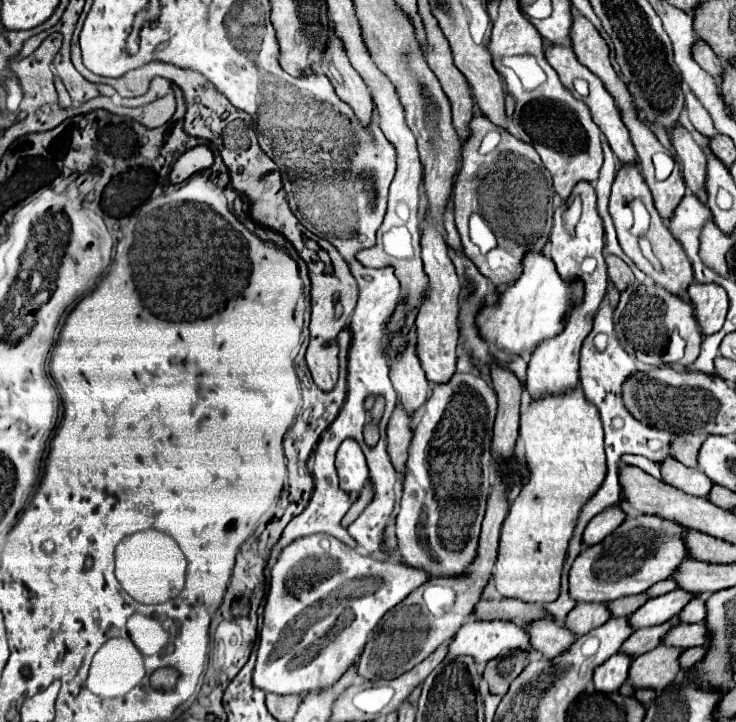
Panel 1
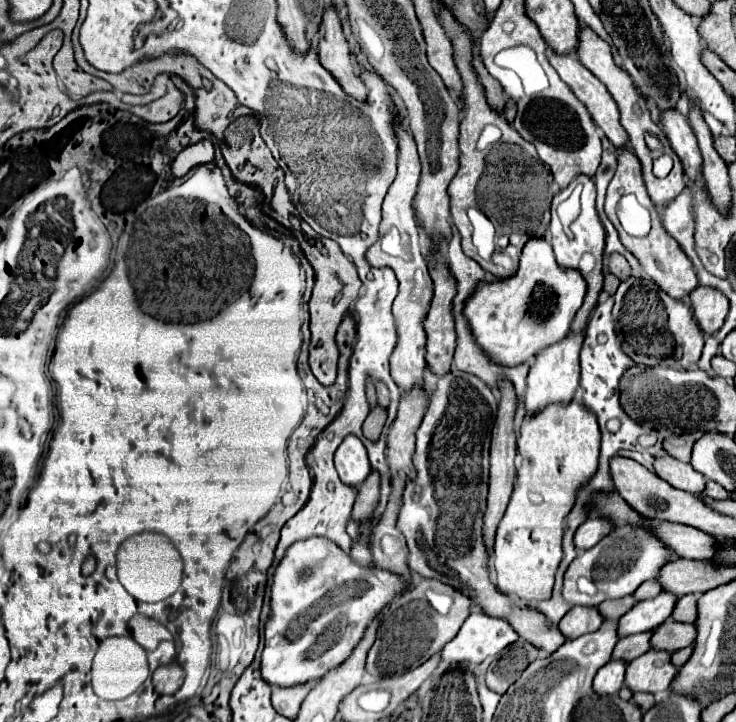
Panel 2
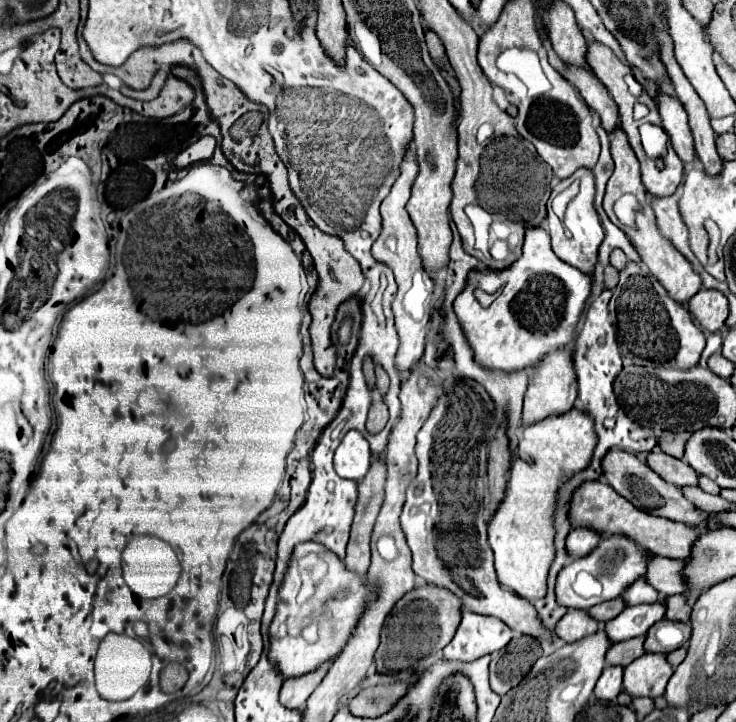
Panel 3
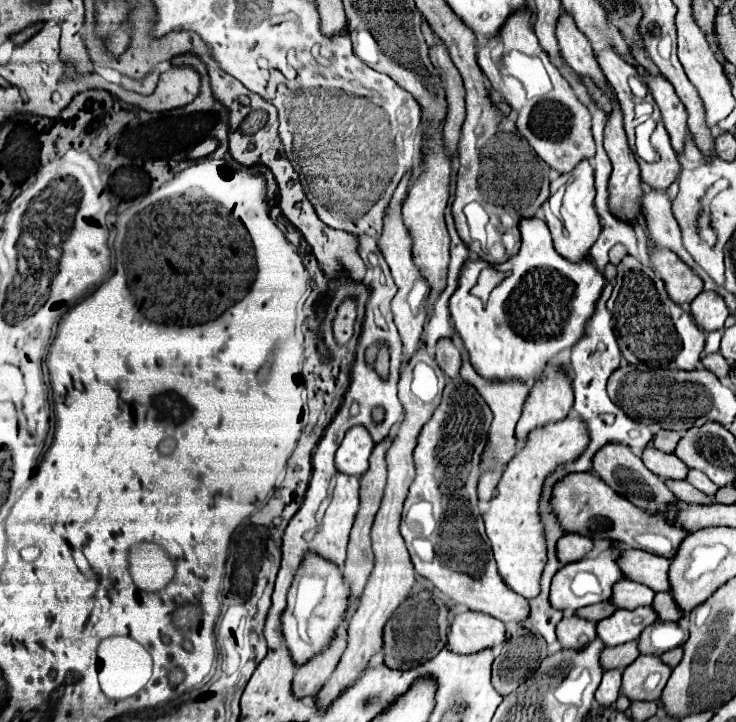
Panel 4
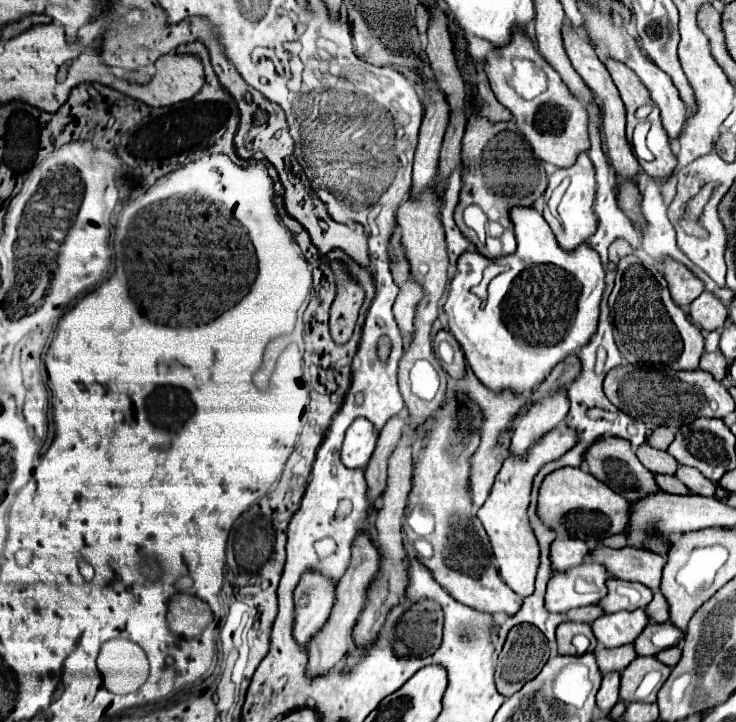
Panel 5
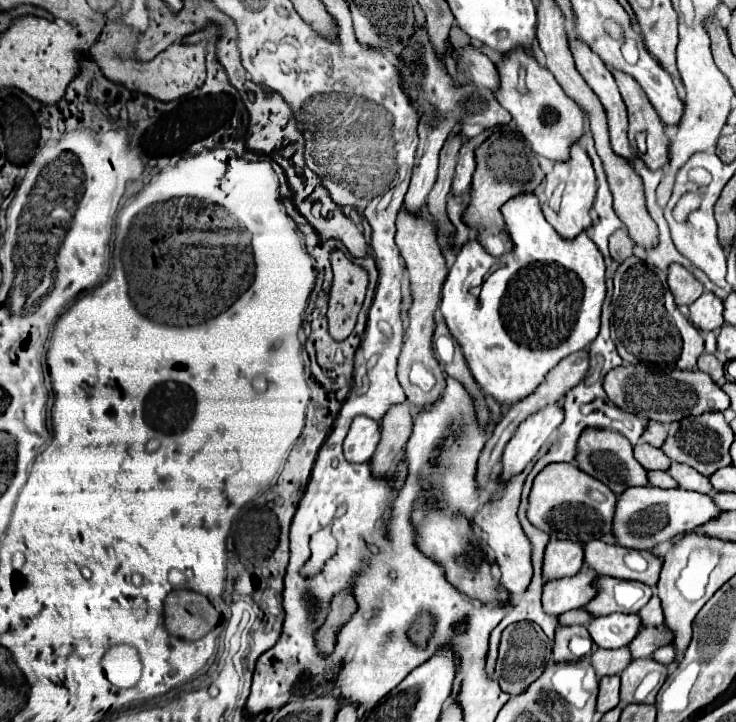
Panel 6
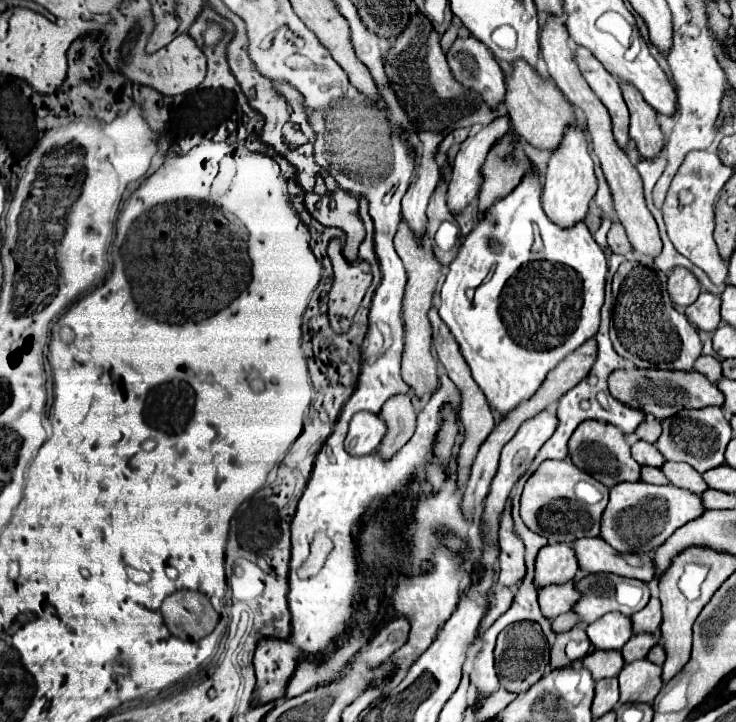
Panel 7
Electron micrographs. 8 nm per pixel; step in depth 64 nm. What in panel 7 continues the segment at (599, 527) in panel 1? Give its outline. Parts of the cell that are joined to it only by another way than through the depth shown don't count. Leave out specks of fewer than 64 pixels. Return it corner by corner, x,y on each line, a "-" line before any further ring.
552,544
544,546
536,556
536,572
534,572
534,586
544,588
550,584
566,584
578,572
576,558
572,556
570,546

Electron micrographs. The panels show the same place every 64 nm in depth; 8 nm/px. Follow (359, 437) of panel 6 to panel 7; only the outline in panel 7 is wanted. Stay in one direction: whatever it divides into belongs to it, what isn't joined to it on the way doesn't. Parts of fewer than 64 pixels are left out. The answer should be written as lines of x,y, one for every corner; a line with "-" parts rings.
358,412
350,420
350,432
346,436
346,448
352,456
364,456
374,452
386,436
386,422
372,412

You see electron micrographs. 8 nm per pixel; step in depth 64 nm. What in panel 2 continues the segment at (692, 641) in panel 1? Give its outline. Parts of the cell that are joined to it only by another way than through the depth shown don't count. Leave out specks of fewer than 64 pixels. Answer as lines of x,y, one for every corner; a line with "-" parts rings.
666,620
658,628
654,628
652,638
650,638
650,646
654,650
676,652
676,650
680,650
684,646
690,646
694,638
696,638
694,624
680,624
680,622

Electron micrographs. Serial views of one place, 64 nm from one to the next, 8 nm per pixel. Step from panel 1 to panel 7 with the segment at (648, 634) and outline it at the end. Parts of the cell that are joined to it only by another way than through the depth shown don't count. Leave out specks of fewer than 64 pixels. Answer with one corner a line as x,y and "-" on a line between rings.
594,650
582,658
582,666
588,668
592,674
592,680
598,682
602,678
618,676
618,672
624,666
624,660
620,656
620,650
610,650
610,652

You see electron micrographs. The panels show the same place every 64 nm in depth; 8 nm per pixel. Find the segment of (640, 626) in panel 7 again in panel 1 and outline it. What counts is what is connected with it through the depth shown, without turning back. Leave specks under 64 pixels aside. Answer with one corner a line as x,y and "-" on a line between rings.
694,596
680,612
678,612
680,622
702,622
704,620
704,600
702,596

